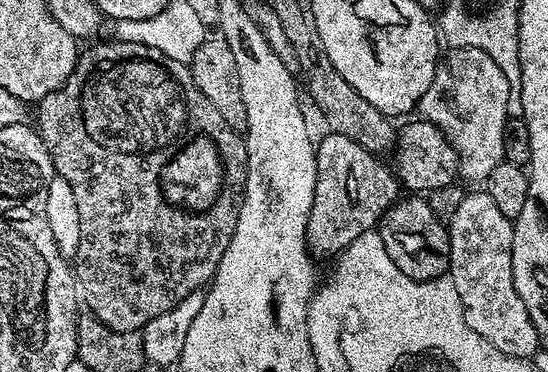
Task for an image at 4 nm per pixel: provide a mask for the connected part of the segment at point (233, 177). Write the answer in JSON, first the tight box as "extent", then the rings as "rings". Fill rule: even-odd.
{"extent":[37,41,247,331],"rings":[[[110,41],[111,43],[99,43],[96,47],[91,47],[80,54],[79,60],[75,63],[73,73],[69,73],[69,77],[61,84],[53,93],[46,95],[44,99],[38,100],[37,108],[39,107],[39,123],[37,122],[37,130],[39,136],[43,139],[43,143],[47,146],[48,151],[52,153],[58,153],[59,150],[63,150],[63,163],[61,159],[61,171],[64,176],[76,177],[75,175],[83,175],[78,180],[77,178],[72,182],[71,188],[73,189],[73,197],[77,197],[77,217],[81,221],[81,241],[77,241],[77,249],[73,256],[73,274],[77,280],[78,286],[87,294],[87,303],[89,306],[90,314],[97,316],[105,326],[114,331],[139,331],[149,321],[153,321],[153,317],[161,317],[161,313],[169,313],[169,309],[173,309],[181,301],[185,301],[185,297],[189,297],[189,293],[206,288],[210,284],[211,279],[215,275],[217,265],[221,261],[221,257],[225,253],[225,249],[229,249],[229,241],[233,237],[233,229],[237,229],[237,217],[239,216],[239,210],[243,204],[243,190],[247,184],[247,145],[244,136],[240,134],[236,128],[231,127],[225,121],[225,117],[221,117],[221,113],[217,113],[217,108],[210,103],[209,97],[205,97],[205,93],[201,93],[201,89],[197,89],[197,85],[193,81],[191,76],[191,68],[186,63],[181,61],[173,61],[173,57],[165,57],[165,53],[161,53],[157,49],[149,49],[145,45],[140,43],[120,43],[118,41]],[[127,207],[131,207],[131,223],[135,223],[137,227],[141,227],[141,235],[121,235],[121,221],[127,221],[125,219],[125,213],[123,213],[123,219],[121,219],[121,211],[125,211]],[[151,223],[151,229],[159,227],[155,235],[147,235],[147,225]]]}

